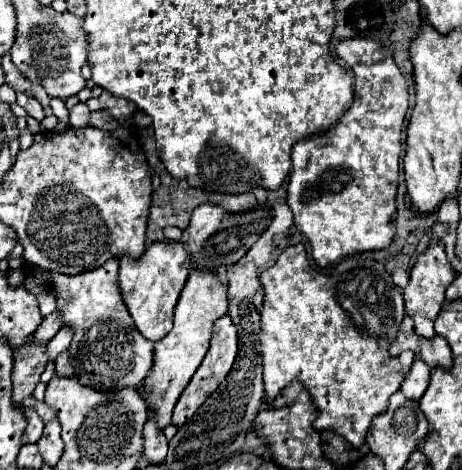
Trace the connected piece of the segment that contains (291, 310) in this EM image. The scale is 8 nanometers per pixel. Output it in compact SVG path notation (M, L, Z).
M299 243L287 247L275 265L259 275L259 281L265 289L259 331L265 395L271 401L285 385L289 385L293 379L299 379L311 395L315 409L319 411L315 429L333 429L353 447L361 447L365 443L371 419L387 409L387 401L395 391L399 391L407 371L415 361L415 353L401 353L397 357L389 355L389 345L397 335L397 329L405 317L405 309L403 293L393 283L383 263L371 257L347 257L331 271L333 273L329 275L317 273L317 269L313 269L307 261L305 245Z

